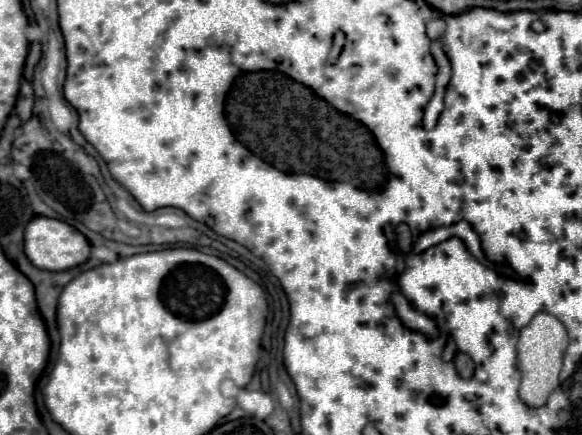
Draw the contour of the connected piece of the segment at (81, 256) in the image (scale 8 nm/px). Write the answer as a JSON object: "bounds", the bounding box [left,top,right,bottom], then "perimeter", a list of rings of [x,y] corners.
{"bounds":[25,216,91,272],"perimeter":[[[35,216],[25,228],[25,254],[31,260],[31,264],[41,270],[61,272],[61,270],[75,268],[75,266],[87,262],[89,252],[91,252],[89,240],[79,230],[69,226],[67,222],[61,222],[55,218],[45,218],[45,216]]]}

